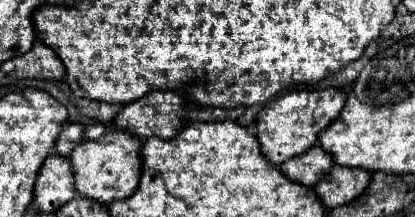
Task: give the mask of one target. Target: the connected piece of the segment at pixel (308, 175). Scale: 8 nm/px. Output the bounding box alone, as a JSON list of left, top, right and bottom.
[279,146,333,186]

